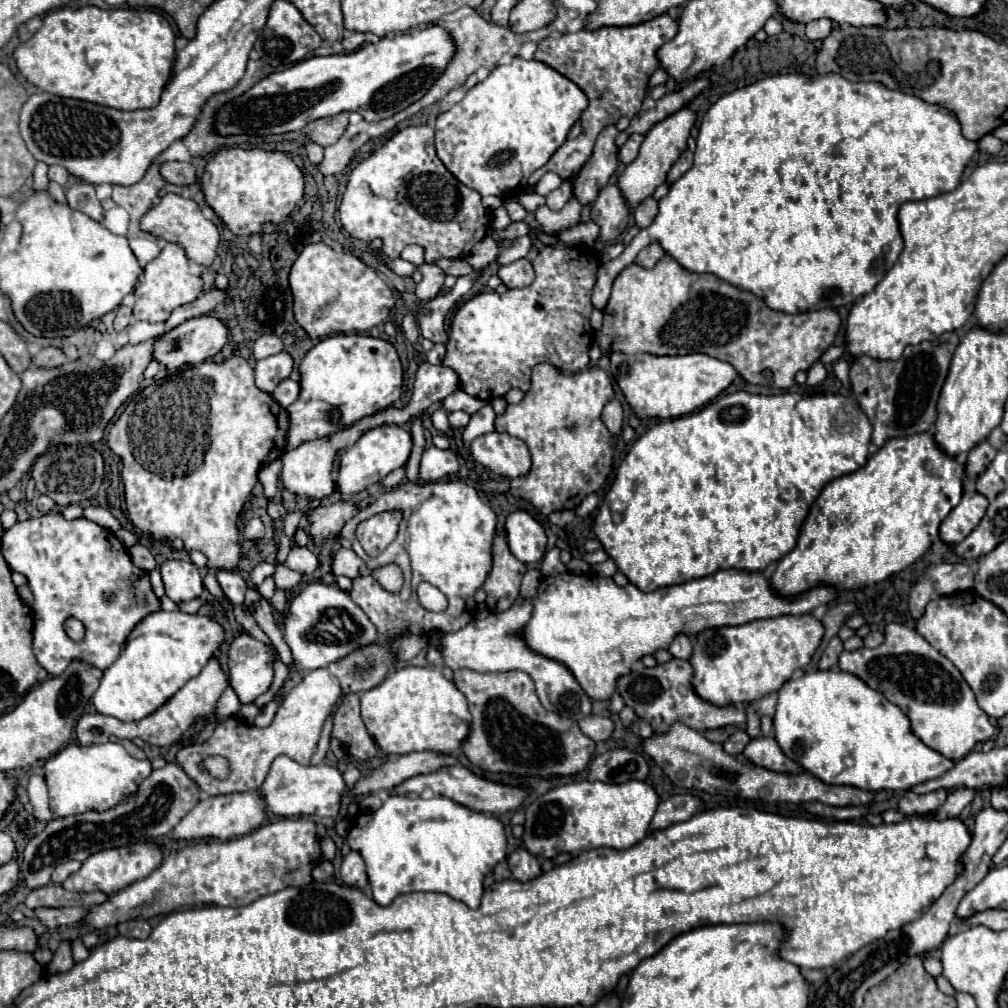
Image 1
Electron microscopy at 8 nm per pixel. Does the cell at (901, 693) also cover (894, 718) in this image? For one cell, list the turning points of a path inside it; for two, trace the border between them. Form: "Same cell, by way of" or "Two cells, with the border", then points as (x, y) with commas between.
Two cells, with the border (851, 674), (859, 677), (869, 688), (877, 690), (889, 702), (898, 706), (909, 719), (913, 734), (925, 746), (938, 752)

